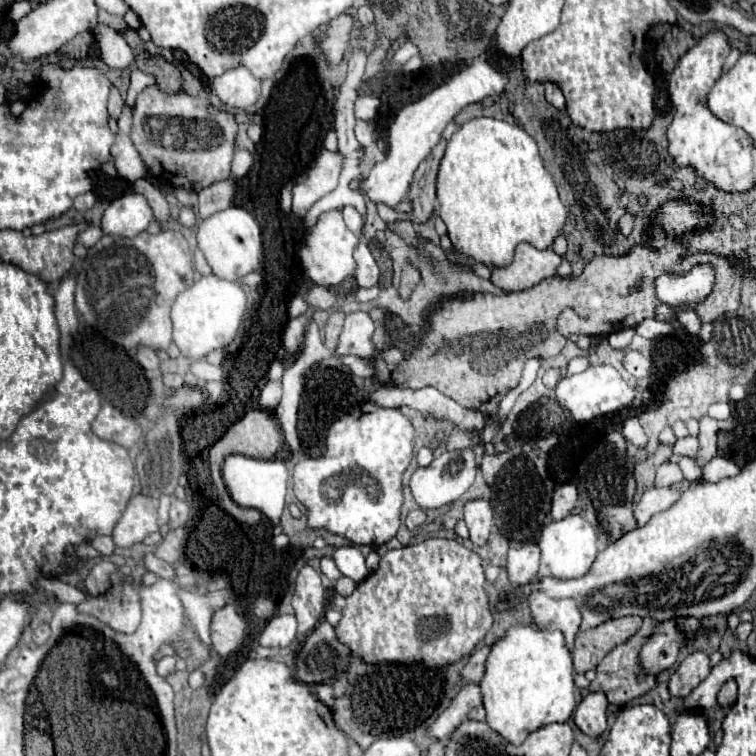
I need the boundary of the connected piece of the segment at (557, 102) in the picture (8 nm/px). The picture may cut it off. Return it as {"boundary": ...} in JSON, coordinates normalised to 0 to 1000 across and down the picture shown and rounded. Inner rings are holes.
{"boundary":[[[724,108],[724,111],[721,111],[721,130],[724,130],[724,135],[729,135],[734,143],[739,143],[739,146],[745,146],[745,143],[747,143],[745,122],[742,122],[734,111],[729,111],[729,108]]]}

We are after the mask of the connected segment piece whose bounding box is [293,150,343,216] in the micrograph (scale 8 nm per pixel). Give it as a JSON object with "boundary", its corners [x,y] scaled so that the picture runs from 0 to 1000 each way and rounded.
{"boundary":[[[425,198],[406,233],[393,246],[388,246],[388,283],[403,286],[417,265],[438,254],[448,241],[451,222],[454,212],[448,204]]]}

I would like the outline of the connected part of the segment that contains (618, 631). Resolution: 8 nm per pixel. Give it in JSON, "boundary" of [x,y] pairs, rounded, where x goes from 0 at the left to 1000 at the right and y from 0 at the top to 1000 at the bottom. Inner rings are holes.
{"boundary":[[[824,815],[803,820],[782,833],[766,836],[758,857],[758,878],[763,892],[784,886],[816,852],[829,849],[848,828],[845,815]]]}

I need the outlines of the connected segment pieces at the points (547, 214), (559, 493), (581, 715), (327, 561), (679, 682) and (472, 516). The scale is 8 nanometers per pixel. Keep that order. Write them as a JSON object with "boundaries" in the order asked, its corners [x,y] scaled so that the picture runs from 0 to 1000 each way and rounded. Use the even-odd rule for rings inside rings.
{"boundaries":[[[[626,156],[597,180],[581,220],[578,267],[578,283],[594,302],[599,328],[644,354],[671,352],[681,325],[689,320],[700,320],[710,331],[729,328],[750,294],[750,275],[737,257],[734,238],[713,206],[710,188],[692,169],[655,156]]],[[[747,640],[742,646],[734,648],[731,653],[731,664],[729,664],[729,688],[739,688],[747,685],[750,680],[755,680],[761,672],[766,669],[766,651],[761,643]]],[[[782,915],[771,923],[771,929],[761,937],[758,952],[763,963],[782,974],[792,976],[803,966],[803,923],[798,915]]],[[[425,738],[425,757],[427,757],[435,767],[451,765],[451,757],[448,757],[448,751],[443,749],[443,743],[440,743],[438,738]]],[[[917,862],[898,878],[885,899],[885,915],[896,923],[906,923],[935,892],[940,889],[938,868],[933,862]]],[[[628,661],[615,667],[615,693],[620,698],[620,712],[628,722],[642,722],[647,717],[649,688],[652,688],[652,675],[647,664]]]]}

